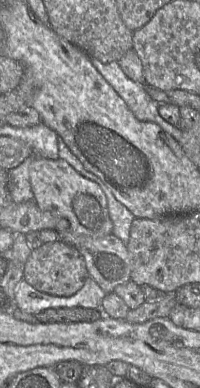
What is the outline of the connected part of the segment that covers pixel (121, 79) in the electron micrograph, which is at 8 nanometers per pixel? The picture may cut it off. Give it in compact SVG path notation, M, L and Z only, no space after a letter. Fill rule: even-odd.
M90 57L92 65L125 101L134 116L145 122L154 122L166 133L180 141L183 131L165 121L158 112L158 105L146 90L146 85L131 80L121 69L117 61L103 63Z

